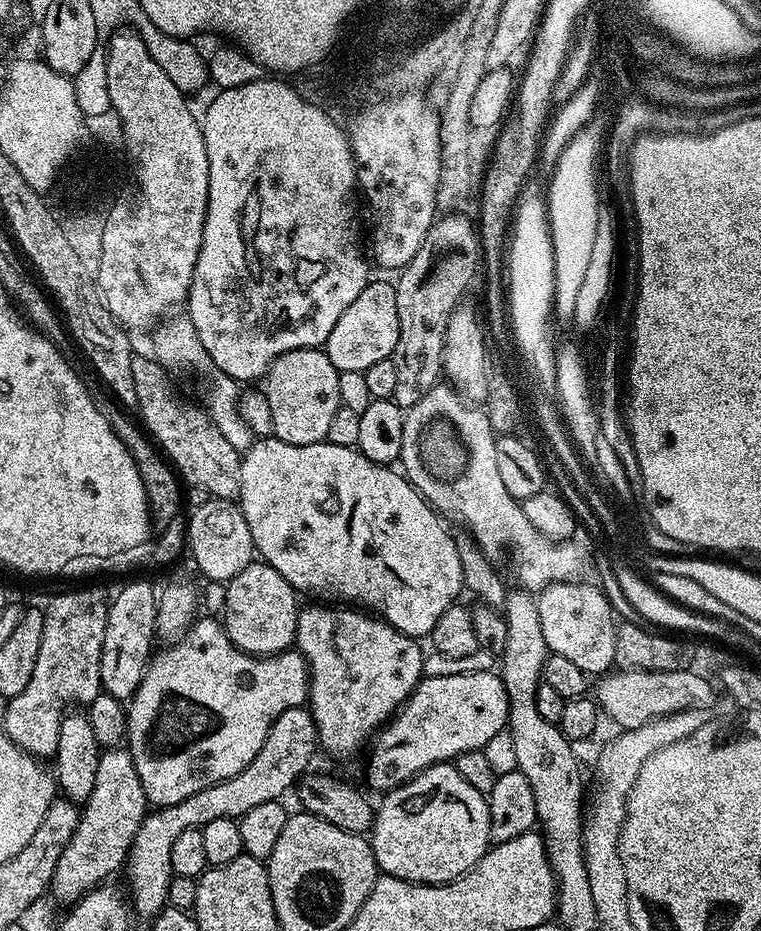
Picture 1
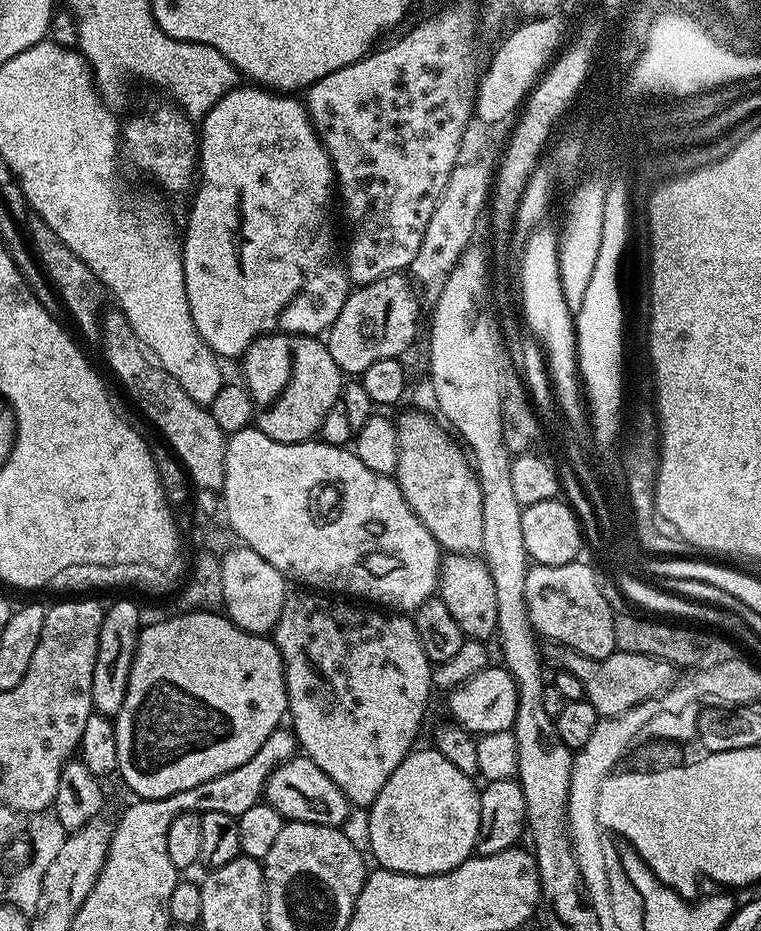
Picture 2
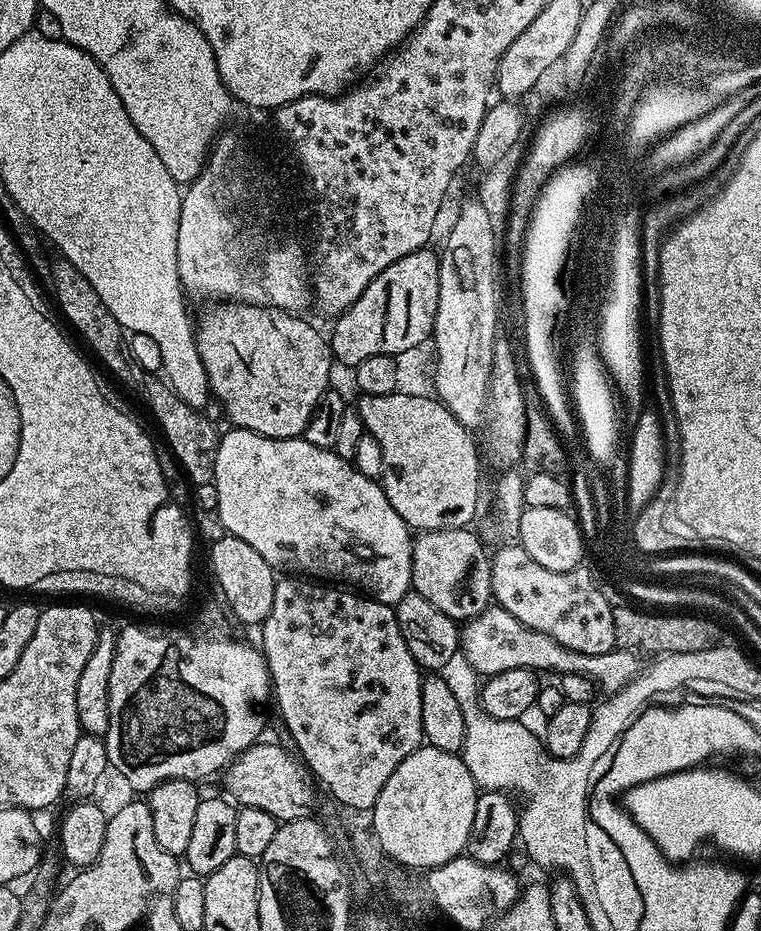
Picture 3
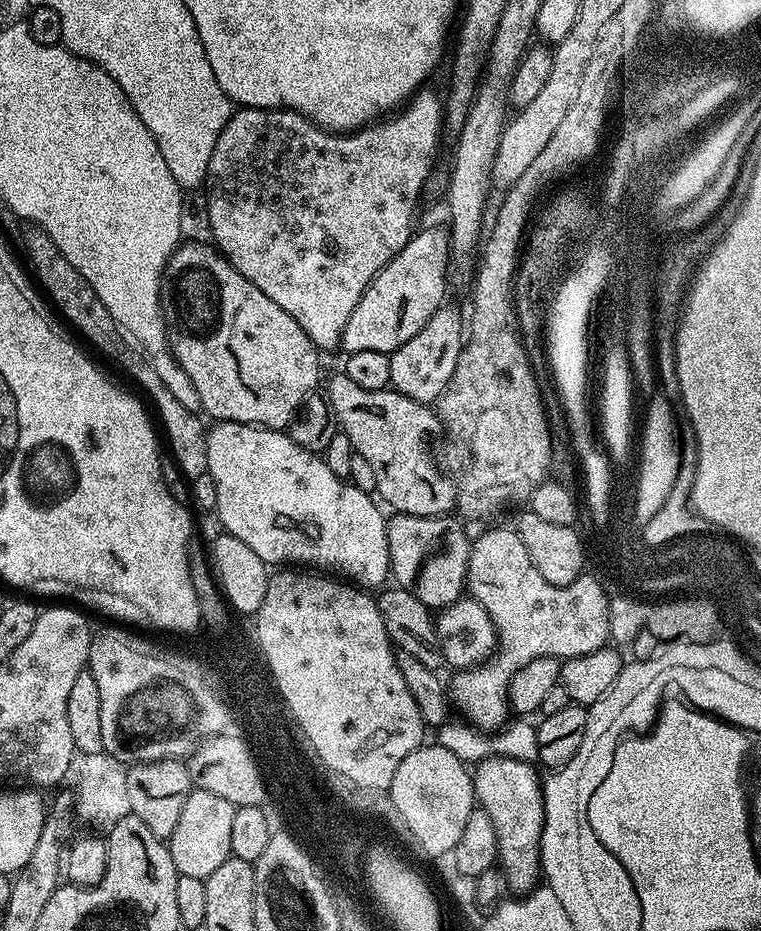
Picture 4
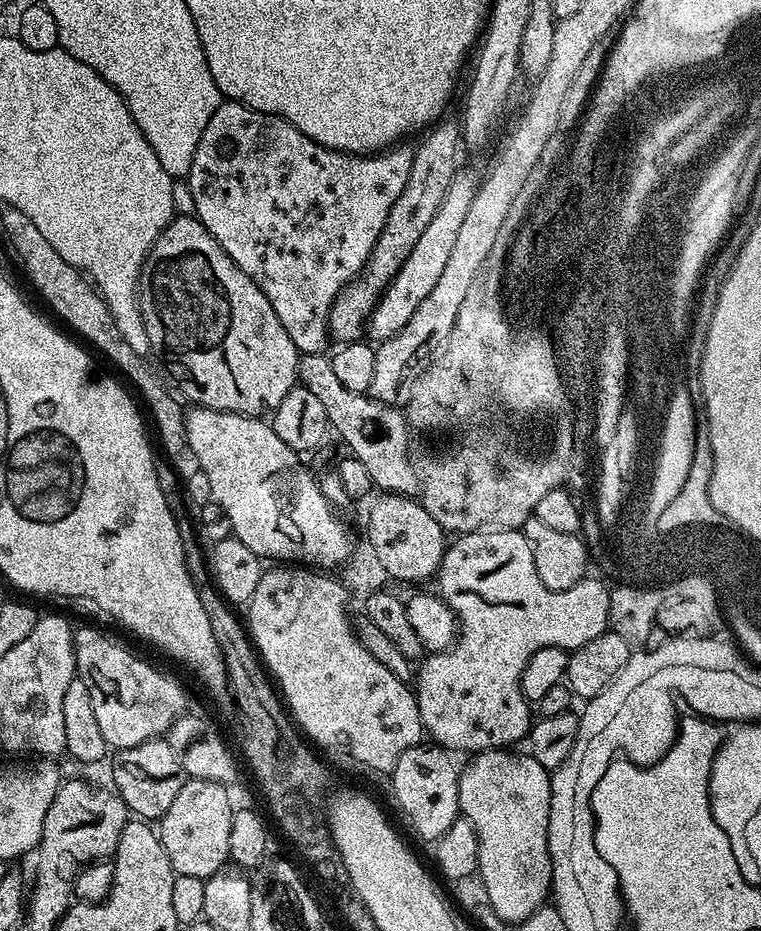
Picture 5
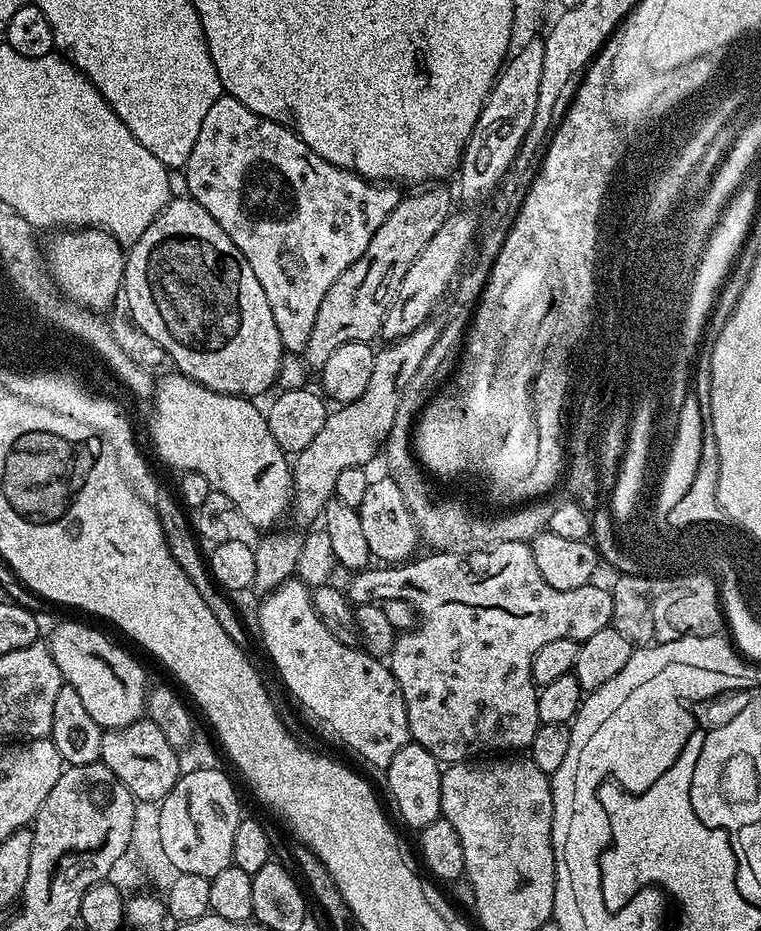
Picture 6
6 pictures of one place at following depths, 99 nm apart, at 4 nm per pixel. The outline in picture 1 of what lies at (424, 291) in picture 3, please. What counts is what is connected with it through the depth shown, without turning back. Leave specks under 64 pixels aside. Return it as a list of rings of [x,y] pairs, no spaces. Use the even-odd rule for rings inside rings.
[[[372,280],[346,308],[331,331],[324,351],[339,372],[363,372],[376,362],[389,359],[399,337],[395,285],[391,281]]]

